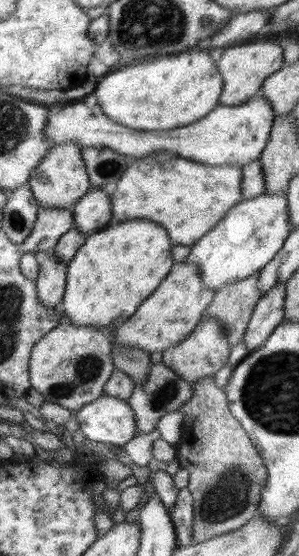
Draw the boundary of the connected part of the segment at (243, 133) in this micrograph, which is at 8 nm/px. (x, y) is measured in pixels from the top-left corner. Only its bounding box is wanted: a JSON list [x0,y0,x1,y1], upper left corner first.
[44,94,276,165]

